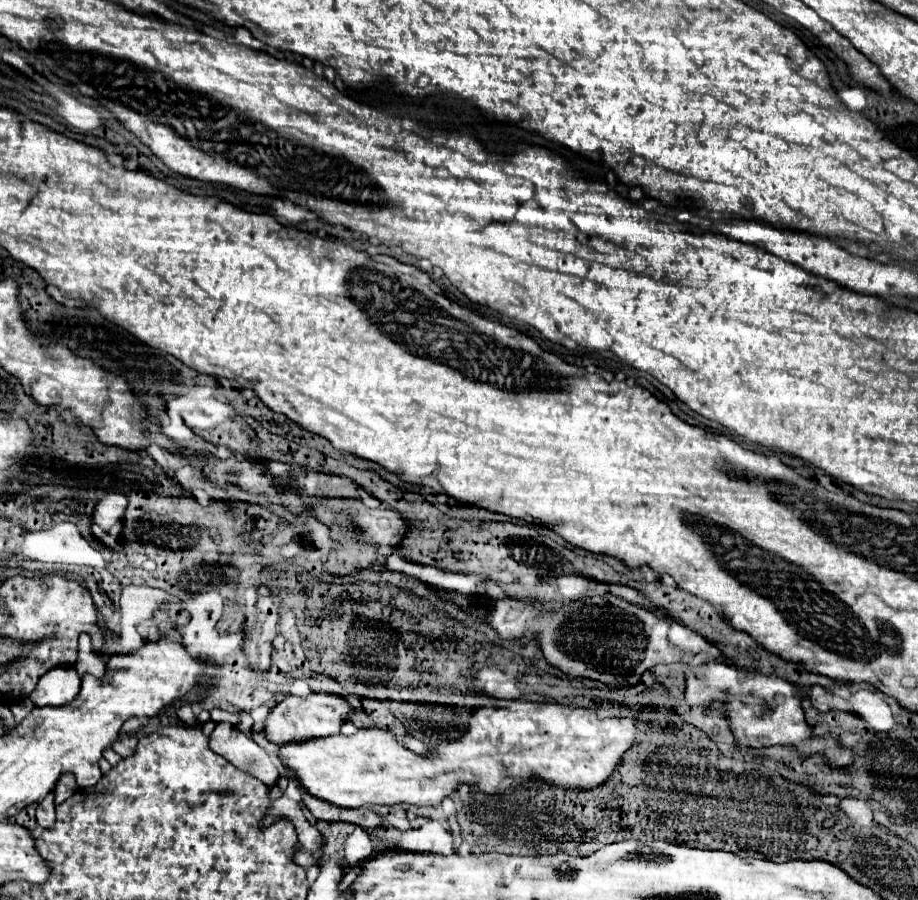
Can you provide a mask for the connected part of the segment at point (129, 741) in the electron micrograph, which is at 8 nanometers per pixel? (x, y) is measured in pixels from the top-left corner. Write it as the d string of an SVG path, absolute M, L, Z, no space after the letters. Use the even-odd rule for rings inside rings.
M127 736L127 738L115 740L113 750L115 750L115 752L121 756L121 758L129 758L129 756L133 756L135 746L137 746L137 738L135 738L135 736Z

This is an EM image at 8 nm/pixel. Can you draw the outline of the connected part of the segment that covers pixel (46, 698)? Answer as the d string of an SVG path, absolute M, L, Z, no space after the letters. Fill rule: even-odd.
M53 668L39 678L37 688L29 696L35 706L67 706L81 690L81 676L75 668Z

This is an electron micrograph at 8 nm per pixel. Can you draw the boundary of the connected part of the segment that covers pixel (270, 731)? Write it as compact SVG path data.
M311 694L307 698L287 696L275 708L271 708L263 726L263 734L273 744L285 744L285 740L309 740L315 736L327 736L331 732L339 732L349 712L351 708L347 700L339 696L331 696L331 694Z

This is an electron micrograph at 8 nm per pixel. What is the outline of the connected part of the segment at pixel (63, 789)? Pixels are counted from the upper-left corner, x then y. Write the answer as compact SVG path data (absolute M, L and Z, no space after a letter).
M65 772L65 774L57 780L57 784L55 784L55 788L53 788L55 804L61 804L61 802L63 802L67 796L71 796L75 790L77 790L75 776L73 776L73 774L69 774L69 772Z

